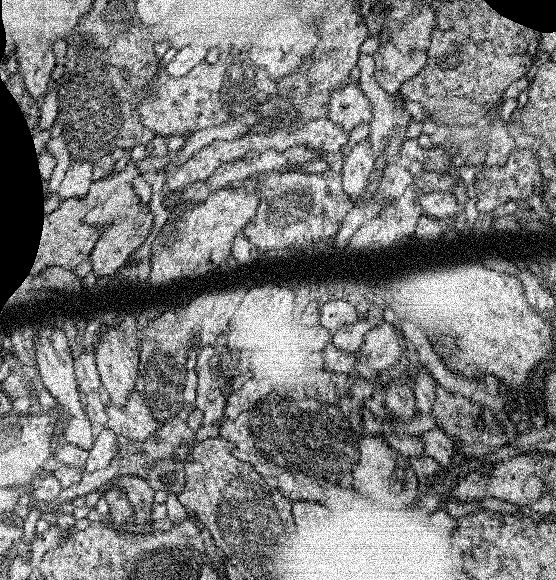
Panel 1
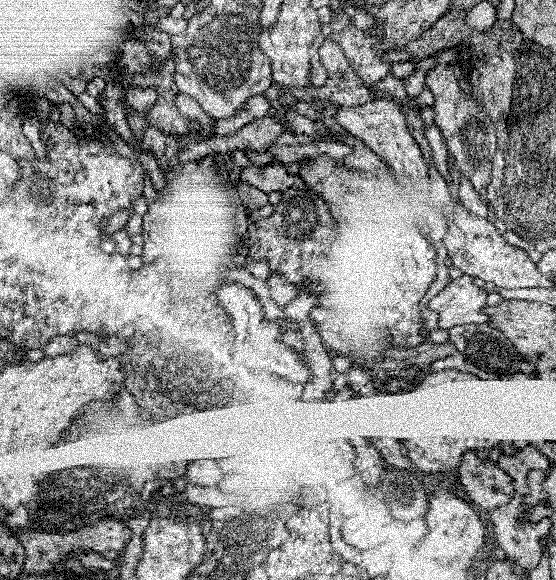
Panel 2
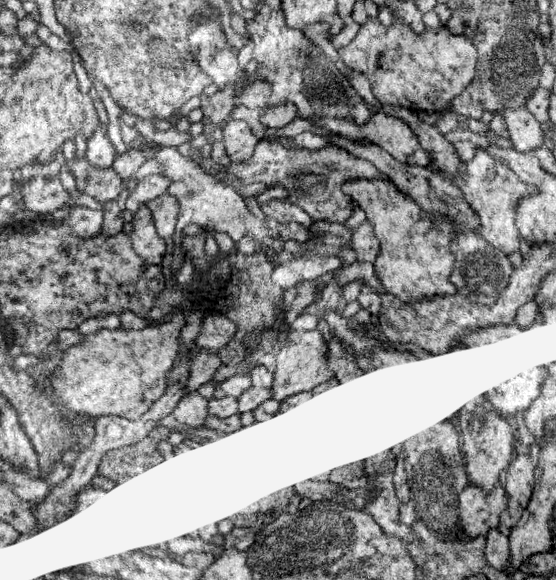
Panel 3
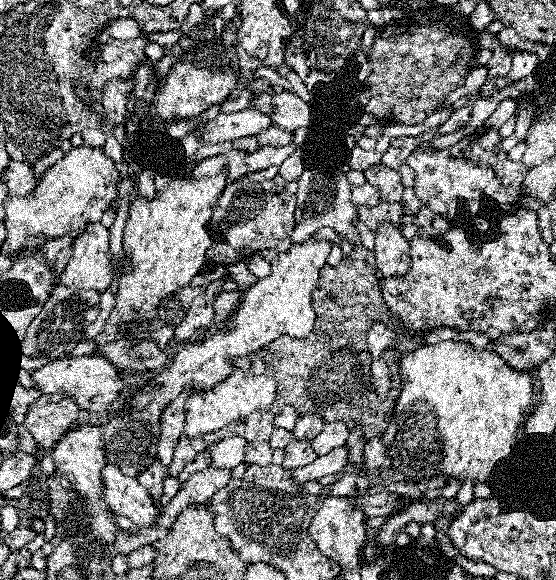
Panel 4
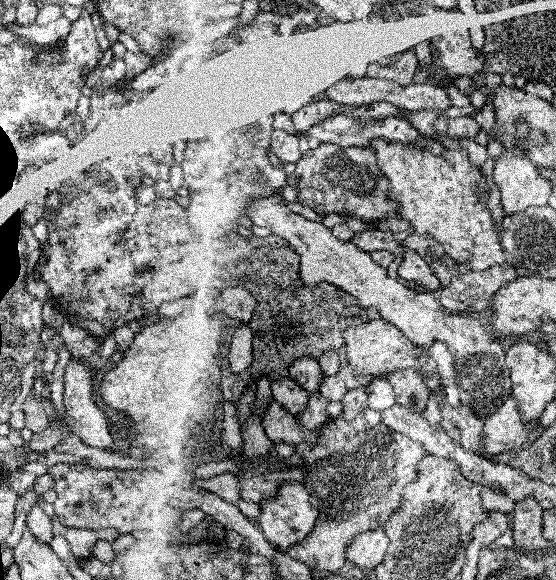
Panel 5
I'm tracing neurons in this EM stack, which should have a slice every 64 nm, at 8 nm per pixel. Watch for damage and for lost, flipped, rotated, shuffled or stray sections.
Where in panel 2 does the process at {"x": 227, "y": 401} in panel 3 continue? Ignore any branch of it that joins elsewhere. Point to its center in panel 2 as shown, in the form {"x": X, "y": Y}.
{"x": 204, "y": 473}

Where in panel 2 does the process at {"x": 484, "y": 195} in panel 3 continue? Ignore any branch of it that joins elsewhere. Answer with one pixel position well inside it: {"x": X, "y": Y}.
{"x": 459, "y": 303}

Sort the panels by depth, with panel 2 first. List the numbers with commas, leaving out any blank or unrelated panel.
2, 4, 5, 1, 3

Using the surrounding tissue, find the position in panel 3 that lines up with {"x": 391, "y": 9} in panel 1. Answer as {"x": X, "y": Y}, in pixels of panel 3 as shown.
{"x": 223, "y": 7}

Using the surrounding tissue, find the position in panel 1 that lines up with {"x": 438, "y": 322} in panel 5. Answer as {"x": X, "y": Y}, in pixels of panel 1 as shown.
{"x": 198, "y": 308}

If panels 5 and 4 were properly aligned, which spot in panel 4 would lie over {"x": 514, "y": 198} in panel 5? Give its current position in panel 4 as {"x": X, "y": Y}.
{"x": 92, "y": 269}

